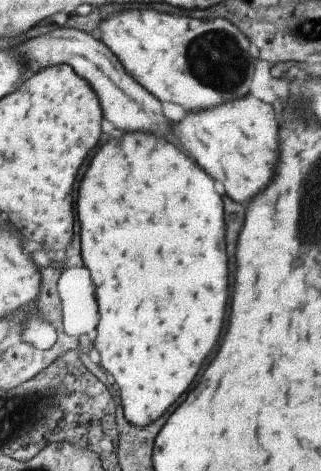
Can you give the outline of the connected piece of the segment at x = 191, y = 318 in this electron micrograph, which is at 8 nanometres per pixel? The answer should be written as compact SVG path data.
M124 132L118 142L116 138L104 142L92 156L76 188L76 216L80 224L80 236L78 236L80 256L94 282L96 304L98 304L98 314L100 314L98 324L91 336L93 347L98 351L98 362L108 374L114 376L114 382L120 392L124 418L136 426L150 424L158 416L162 416L162 412L170 406L172 400L178 400L188 390L198 370L202 368L204 360L210 356L222 330L222 320L224 320L224 310L226 310L226 300L228 300L228 266L226 266L228 260L226 260L226 250L224 250L222 200L216 196L212 188L212 178L208 178L208 174L200 170L192 160L188 160L176 146L144 132Z

